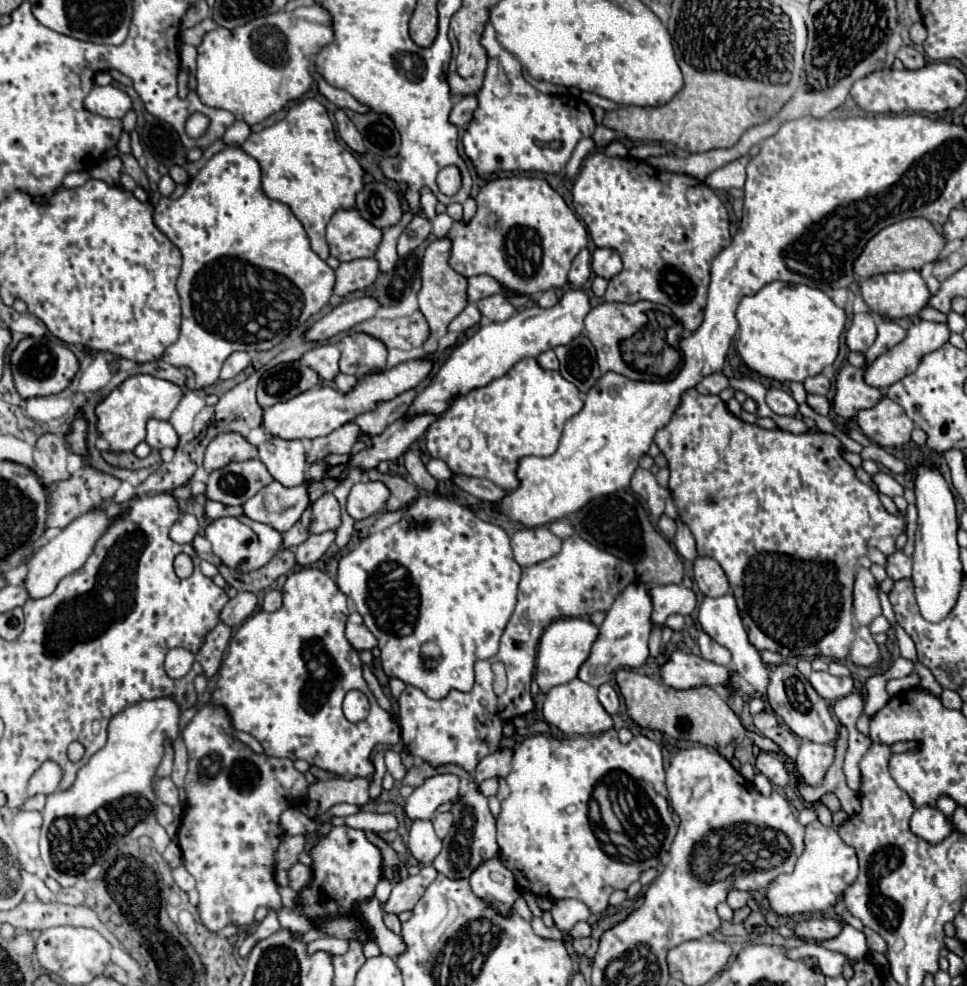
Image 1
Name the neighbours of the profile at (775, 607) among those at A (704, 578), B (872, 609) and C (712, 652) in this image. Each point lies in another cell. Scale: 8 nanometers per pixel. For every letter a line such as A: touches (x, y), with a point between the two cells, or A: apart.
A: touches (721, 569)
B: touches (851, 595)
C: apart

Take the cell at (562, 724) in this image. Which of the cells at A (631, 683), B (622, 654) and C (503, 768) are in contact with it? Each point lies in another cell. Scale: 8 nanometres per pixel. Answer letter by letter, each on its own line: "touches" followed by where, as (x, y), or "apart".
A: apart
B: touches (586, 683)
C: apart

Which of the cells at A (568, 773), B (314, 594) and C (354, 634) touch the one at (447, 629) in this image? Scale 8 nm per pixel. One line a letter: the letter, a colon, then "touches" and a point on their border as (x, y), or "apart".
A: apart
B: touches (341, 590)
C: touches (366, 625)

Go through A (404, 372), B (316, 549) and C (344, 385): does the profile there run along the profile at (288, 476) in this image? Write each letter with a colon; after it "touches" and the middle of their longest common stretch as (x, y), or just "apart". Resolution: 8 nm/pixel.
A: touches (286, 439)
B: apart
C: apart

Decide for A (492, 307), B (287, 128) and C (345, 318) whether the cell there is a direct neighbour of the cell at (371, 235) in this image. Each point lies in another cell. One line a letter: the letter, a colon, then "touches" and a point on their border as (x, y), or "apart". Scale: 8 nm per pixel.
A: apart
B: touches (327, 224)
C: apart

